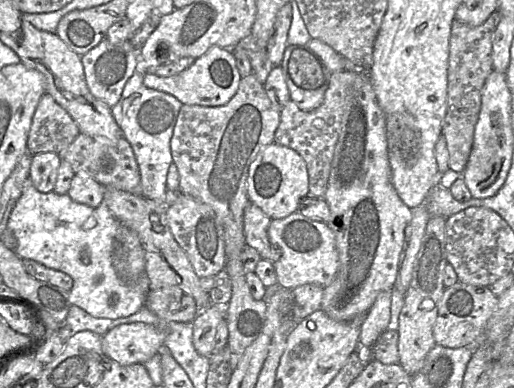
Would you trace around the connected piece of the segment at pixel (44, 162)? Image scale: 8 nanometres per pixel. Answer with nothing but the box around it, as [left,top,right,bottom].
[29,152,60,192]

